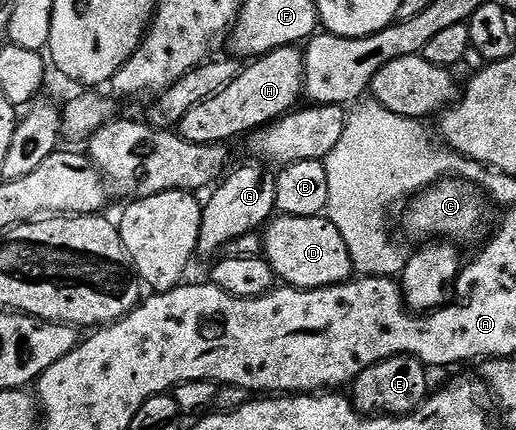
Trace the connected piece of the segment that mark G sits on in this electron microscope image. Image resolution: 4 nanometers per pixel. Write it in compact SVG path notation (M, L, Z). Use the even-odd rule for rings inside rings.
M265 164L262 165L240 166L234 174L231 172L229 176L213 190L215 193L212 194L210 198L205 198L202 207L200 239L198 240L199 254L217 254L224 247L224 243L232 243L244 235L255 232L255 230L265 226L267 222L275 216L275 174L273 172L269 173L269 171L265 169L267 166Z

